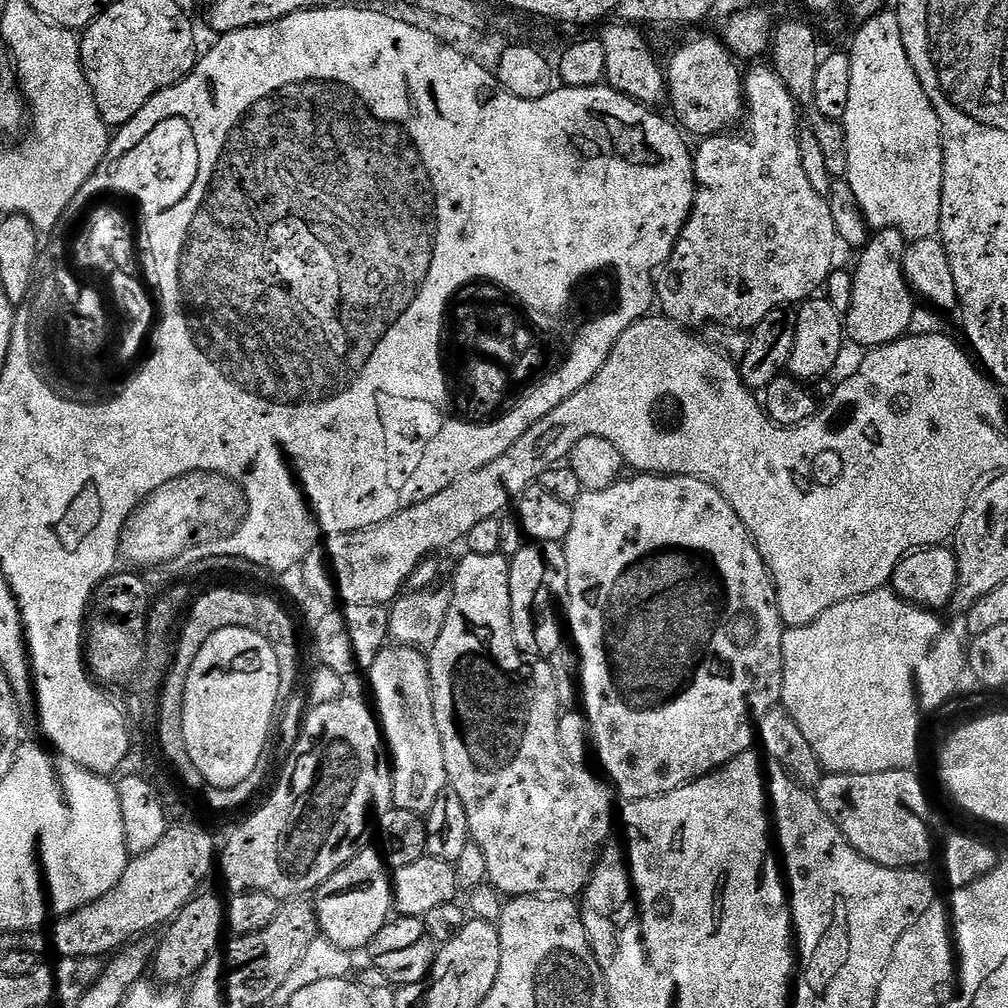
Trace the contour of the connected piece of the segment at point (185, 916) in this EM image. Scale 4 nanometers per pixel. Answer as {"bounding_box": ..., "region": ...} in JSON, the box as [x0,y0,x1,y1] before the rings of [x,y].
{"bounding_box":[154,892,227,986],"region":[[[206,892],[199,893],[179,912],[164,930],[162,942],[154,954],[154,972],[159,983],[178,986],[191,981],[211,954],[221,945],[222,932],[226,930],[227,907],[224,900]]]}

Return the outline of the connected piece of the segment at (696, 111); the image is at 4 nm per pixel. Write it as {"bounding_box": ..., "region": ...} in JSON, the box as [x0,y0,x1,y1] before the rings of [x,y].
{"bounding_box":[666,36,746,138],"region":[[[704,36],[701,40],[686,41],[669,58],[668,64],[666,62],[667,95],[676,111],[675,119],[681,125],[692,120],[692,128],[700,138],[719,136],[739,125],[746,112],[742,68],[740,72],[739,66],[719,39]]]}

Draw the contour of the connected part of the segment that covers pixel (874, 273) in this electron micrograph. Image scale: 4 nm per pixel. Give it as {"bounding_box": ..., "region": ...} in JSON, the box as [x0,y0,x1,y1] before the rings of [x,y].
{"bounding_box":[846,228,914,350],"region":[[[882,228],[871,233],[870,239],[859,253],[860,265],[854,268],[853,302],[846,313],[846,336],[861,344],[864,350],[892,344],[908,332],[914,293],[904,276],[904,250],[906,241],[898,230]]]}

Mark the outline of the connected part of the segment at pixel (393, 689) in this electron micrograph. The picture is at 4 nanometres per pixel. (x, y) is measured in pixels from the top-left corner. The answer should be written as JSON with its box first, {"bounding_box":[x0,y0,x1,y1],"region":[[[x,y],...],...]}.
{"bounding_box":[370,646,450,814],"region":[[[386,646],[380,651],[378,658],[374,658],[374,666],[370,670],[370,676],[372,676],[372,696],[376,699],[374,711],[378,717],[379,727],[384,733],[384,743],[387,747],[392,765],[392,803],[395,807],[401,808],[402,810],[426,814],[434,806],[434,802],[438,802],[438,794],[445,792],[450,784],[448,775],[446,774],[446,754],[442,750],[442,734],[438,730],[438,722],[434,718],[432,679],[430,678],[430,670],[428,669],[427,655],[419,647]]]}

